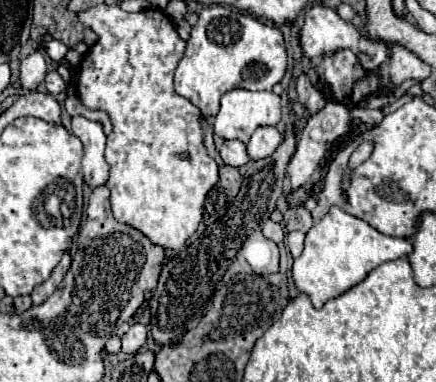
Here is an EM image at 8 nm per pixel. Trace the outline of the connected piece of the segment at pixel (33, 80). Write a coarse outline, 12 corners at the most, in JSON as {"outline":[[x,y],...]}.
{"outline":[[35,51],[21,61],[21,83],[37,89],[47,73],[43,53]]}

